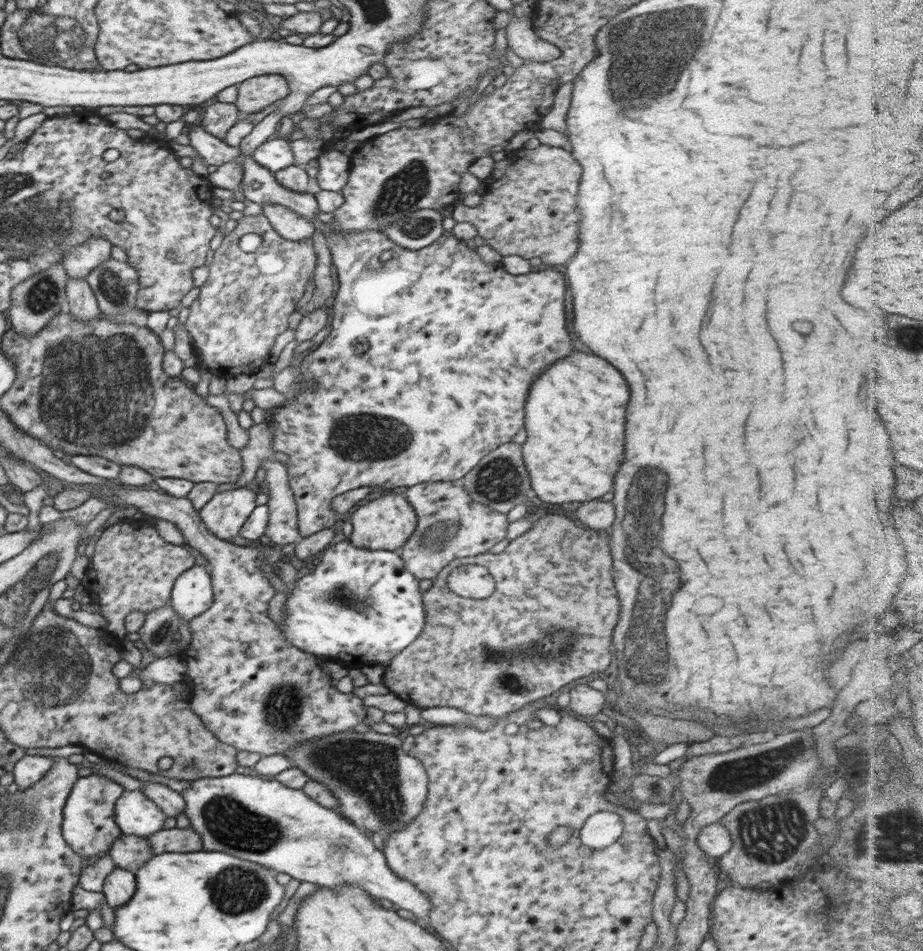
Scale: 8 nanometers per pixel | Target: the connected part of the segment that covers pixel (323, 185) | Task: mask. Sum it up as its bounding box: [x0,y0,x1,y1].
[317,149,350,192]

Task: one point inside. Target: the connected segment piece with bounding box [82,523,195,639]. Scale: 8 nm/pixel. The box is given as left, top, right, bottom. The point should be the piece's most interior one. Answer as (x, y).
(133, 568)

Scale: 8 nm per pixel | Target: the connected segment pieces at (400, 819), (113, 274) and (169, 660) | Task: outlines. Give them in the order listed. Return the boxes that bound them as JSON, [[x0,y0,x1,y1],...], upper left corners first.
[[284,730,428,836],[86,258,140,325],[137,654,187,686]]

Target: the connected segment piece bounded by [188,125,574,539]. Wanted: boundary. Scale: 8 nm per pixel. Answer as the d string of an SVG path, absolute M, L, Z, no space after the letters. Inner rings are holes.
M191 125L193 130L188 132L190 146L198 152L198 157L205 165L220 166L221 164L238 159L243 164L243 194L247 200L264 204L281 204L290 210L295 210L300 216L311 220L317 230L322 230L324 238L330 246L332 263L338 271L338 292L333 304L332 330L321 344L314 347L314 351L304 360L298 372L302 374L300 393L294 401L286 402L284 406L278 406L277 410L266 422L273 430L273 449L278 455L287 460L287 473L289 485L293 492L293 500L297 507L297 523L300 539L309 537L324 529L330 529L339 517L333 511L331 504L335 496L345 492L368 486L370 489L378 487L387 488L410 488L415 484L448 482L461 479L468 474L485 454L492 452L501 444L510 442L512 437L524 428L525 404L531 384L540 377L542 370L546 370L556 360L562 360L574 352L574 344L570 340L570 334L566 329L564 317L564 291L566 288L565 276L552 270L550 267L534 269L529 274L514 276L508 274L501 263L486 263L480 258L476 250L468 248L467 242L459 240L451 231L443 231L439 240L425 246L421 250L409 250L390 241L380 231L365 230L357 233L339 233L335 231L332 222L320 221L316 214L319 212L315 195L306 192L294 192L284 188L276 179L274 173L265 166L258 164L251 156L243 156L239 146L230 147L224 140L212 136L209 132L198 125ZM391 250L394 255L387 262L380 261L380 255Z

